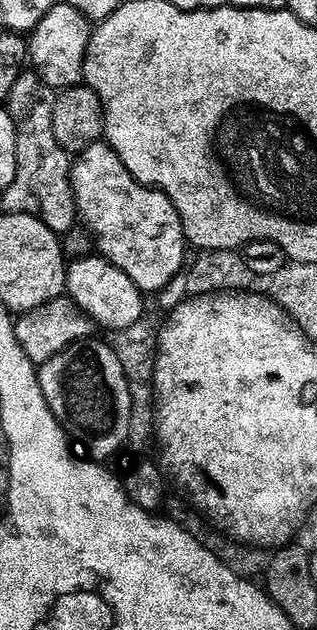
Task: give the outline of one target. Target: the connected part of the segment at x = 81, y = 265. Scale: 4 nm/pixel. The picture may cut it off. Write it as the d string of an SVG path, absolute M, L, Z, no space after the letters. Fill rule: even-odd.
M100 253L85 254L74 258L68 264L65 272L65 291L69 298L77 302L79 309L83 309L100 328L114 327L113 331L118 333L143 319L143 293L135 285L135 281L131 281L131 277L123 273L123 269L116 267Z

